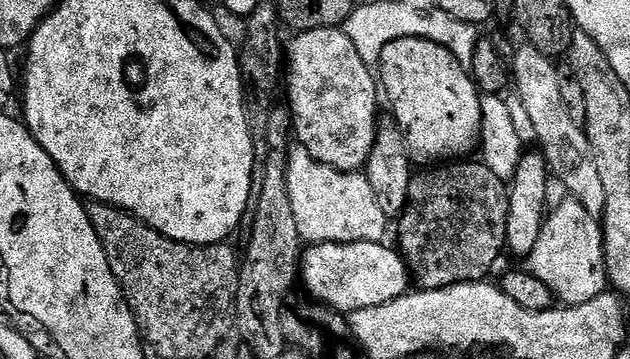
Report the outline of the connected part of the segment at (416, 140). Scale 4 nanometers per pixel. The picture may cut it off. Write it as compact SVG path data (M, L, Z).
M405 34L402 35L400 40L392 40L382 50L382 56L379 63L379 70L381 70L381 76L379 72L379 84L383 89L383 96L389 99L389 104L393 107L393 113L391 113L392 119L395 121L396 127L400 128L401 135L405 137L405 145L409 151L409 159L414 165L417 166L437 166L442 162L457 162L465 156L469 151L478 147L481 139L481 98L482 93L479 91L476 84L473 83L473 77L468 71L455 59L455 57L449 53L447 48L442 48L440 44L428 39L420 38L416 40L415 35Z

